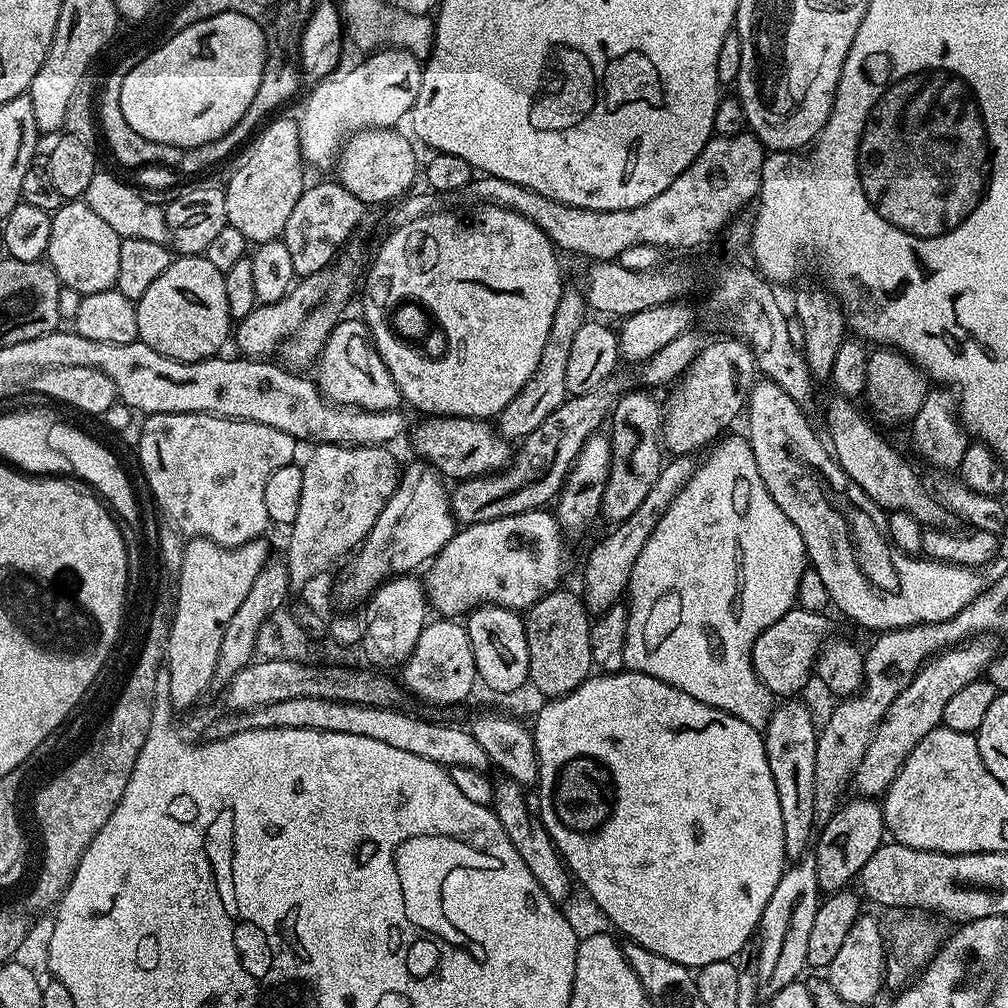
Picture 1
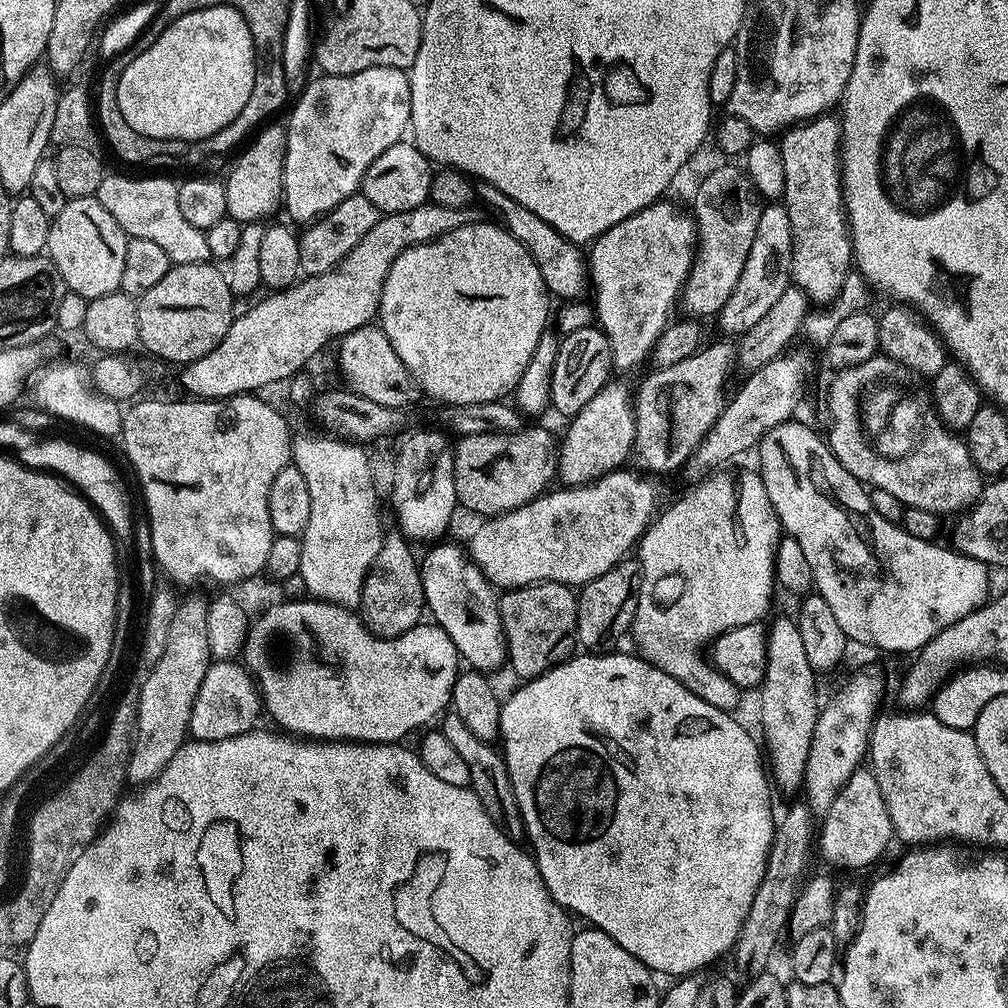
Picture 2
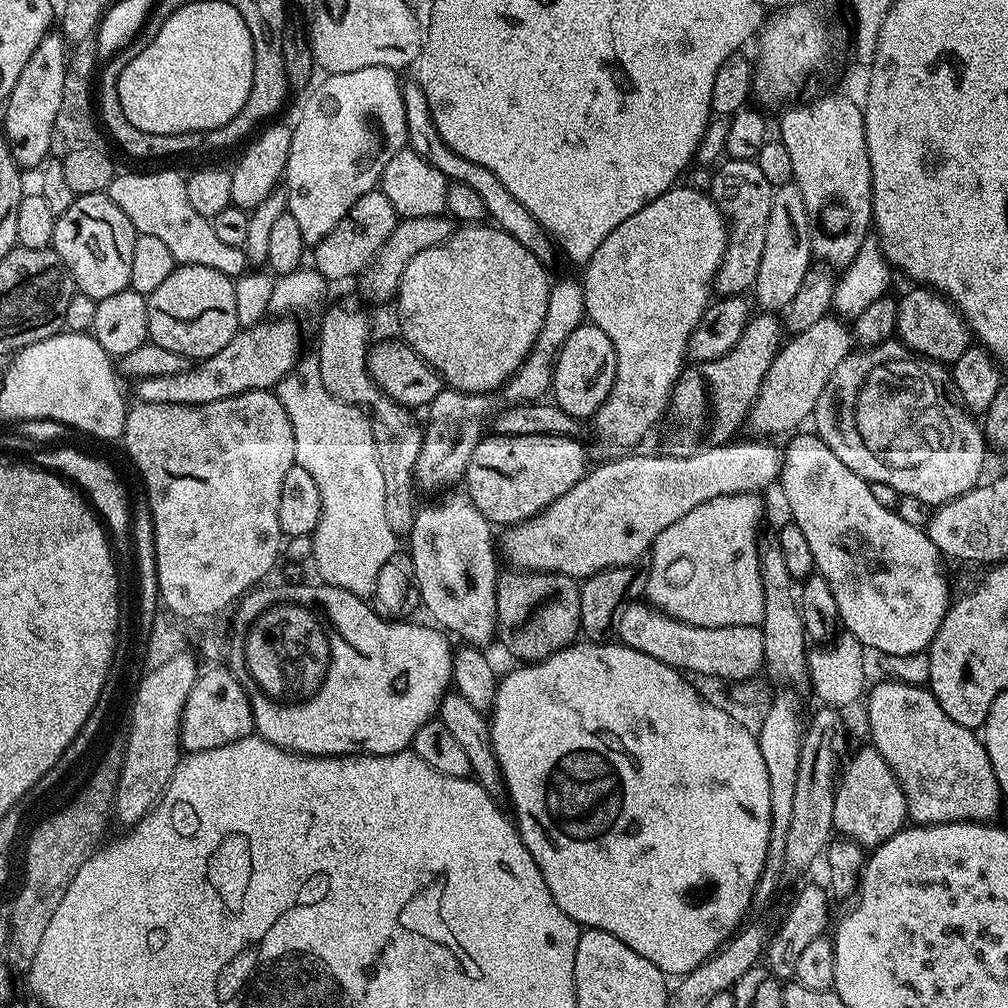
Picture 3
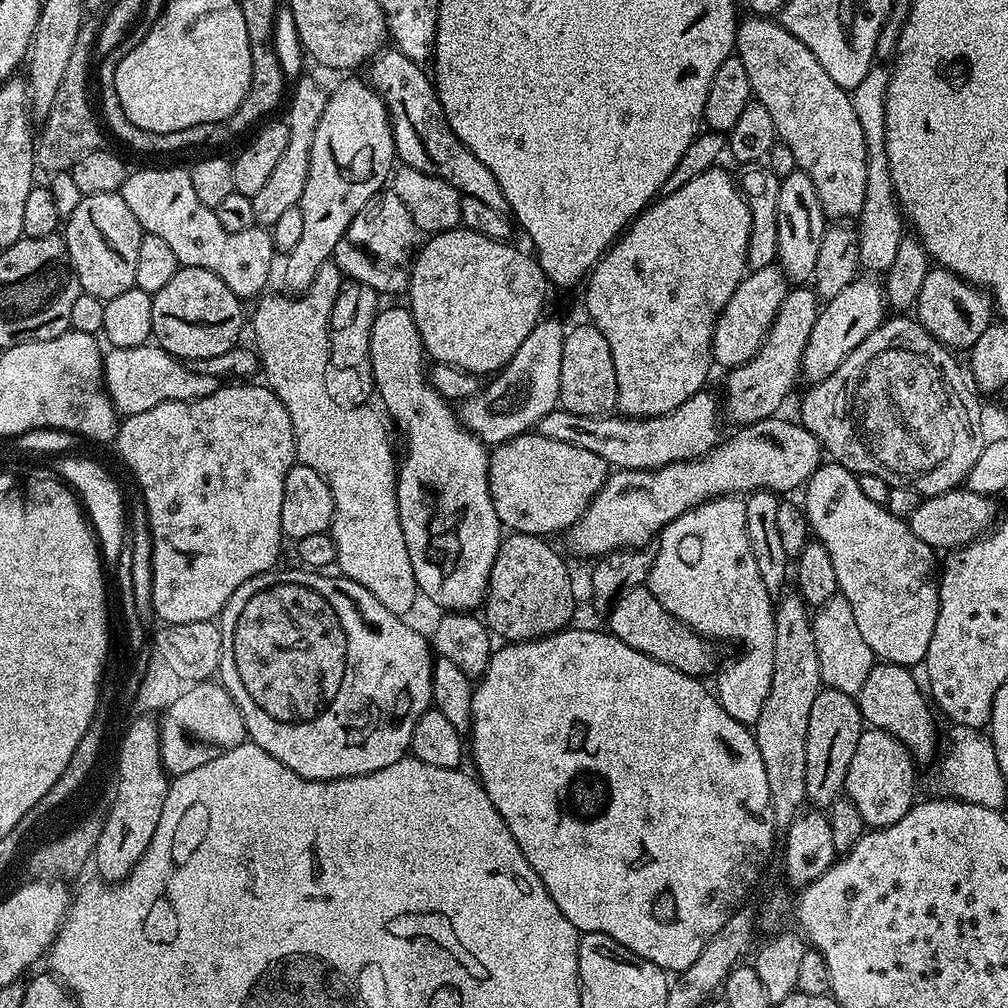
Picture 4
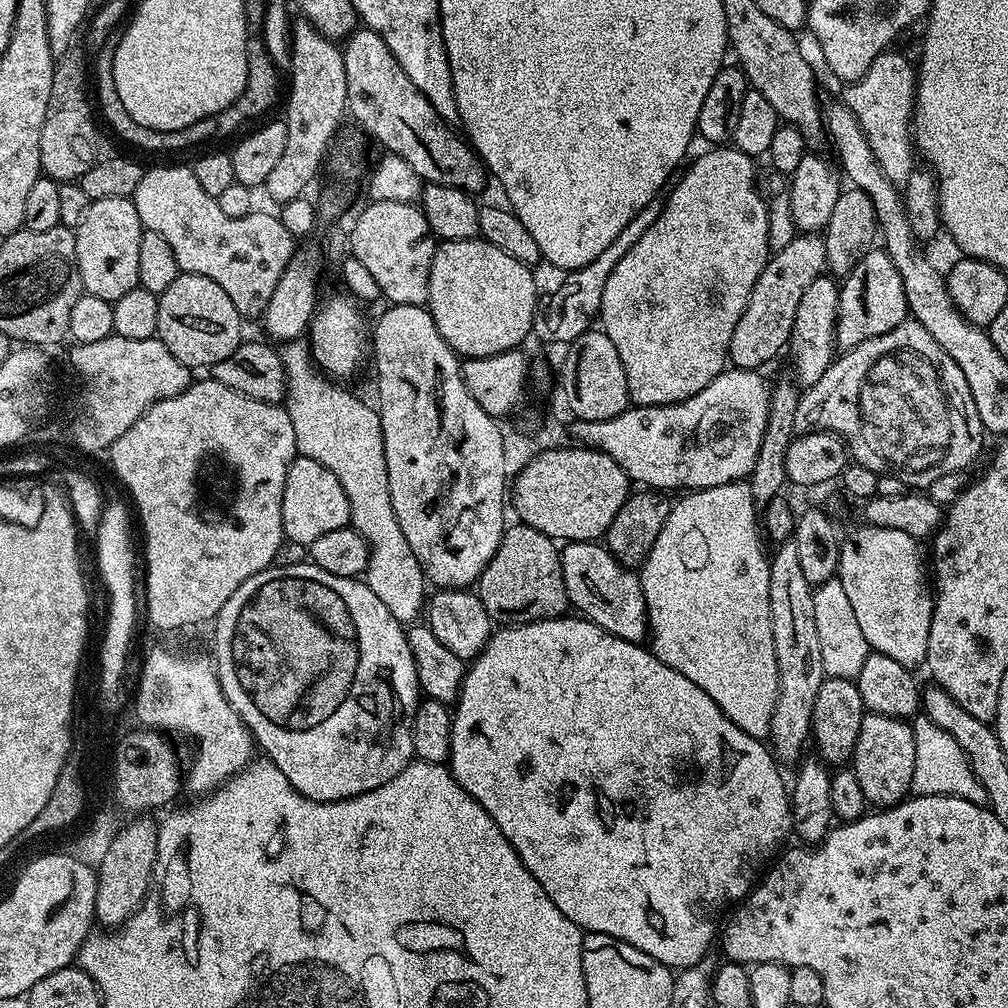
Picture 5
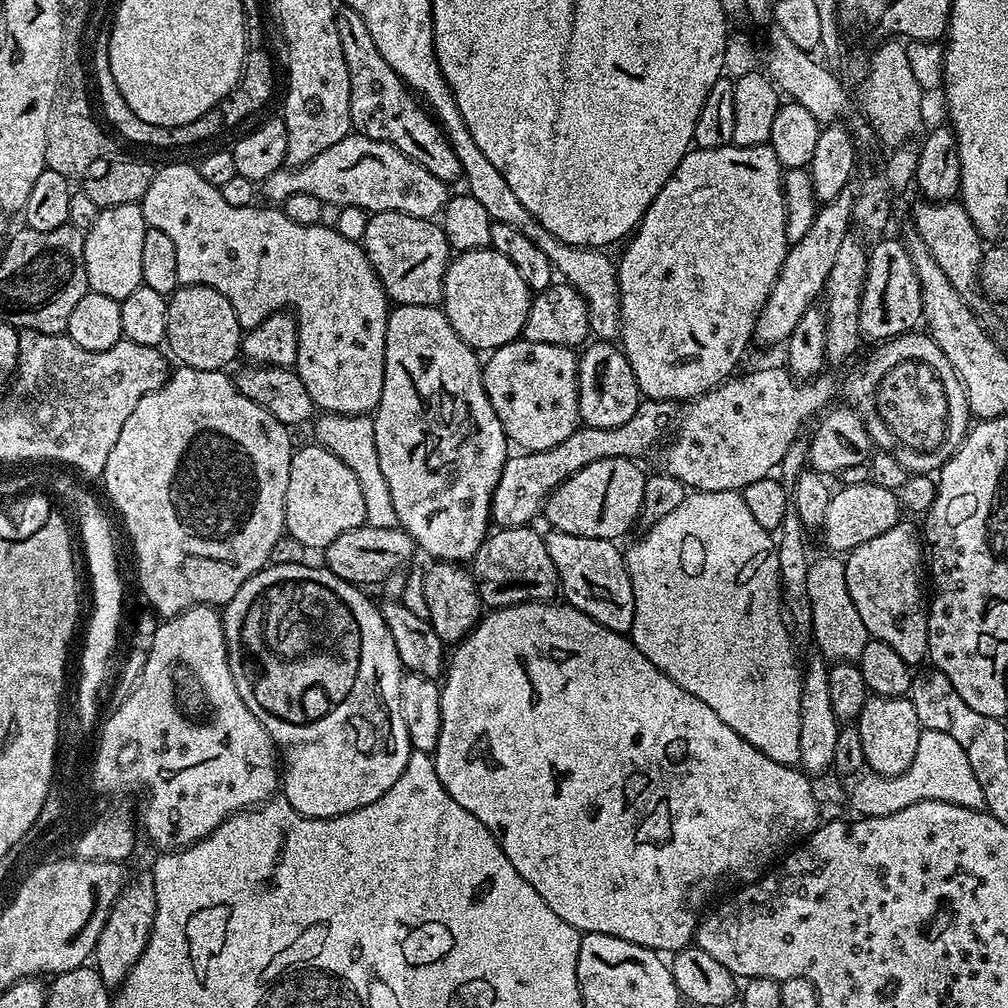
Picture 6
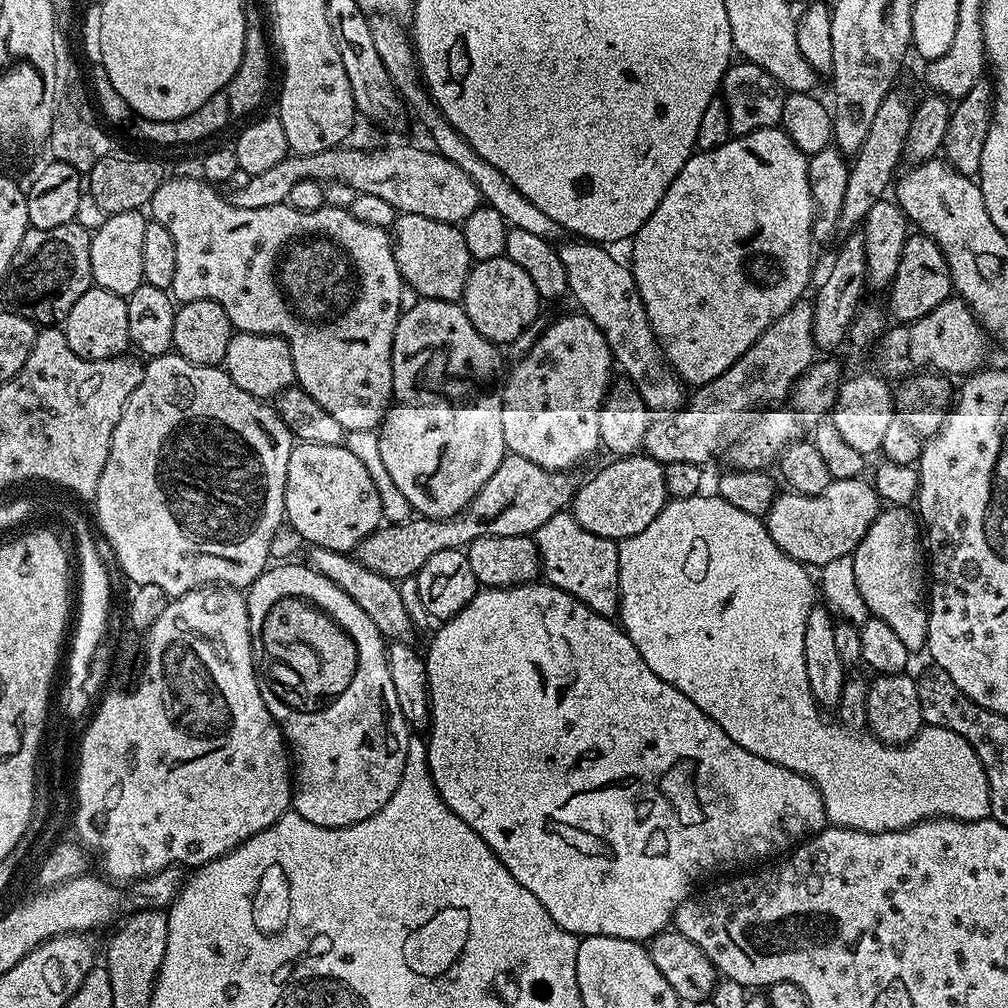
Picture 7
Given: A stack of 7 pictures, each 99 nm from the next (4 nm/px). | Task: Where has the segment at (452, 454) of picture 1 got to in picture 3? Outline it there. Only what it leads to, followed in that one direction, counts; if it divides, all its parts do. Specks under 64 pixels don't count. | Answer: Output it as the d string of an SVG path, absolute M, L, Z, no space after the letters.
M485 435L474 446L462 477L468 496L493 526L511 526L534 518L570 491L589 471L588 456L579 439L570 436Z

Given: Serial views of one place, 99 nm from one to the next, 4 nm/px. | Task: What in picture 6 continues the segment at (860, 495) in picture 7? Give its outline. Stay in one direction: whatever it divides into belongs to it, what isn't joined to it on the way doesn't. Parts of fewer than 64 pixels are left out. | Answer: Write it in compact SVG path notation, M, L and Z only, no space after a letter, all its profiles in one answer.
M871 482L838 488L832 492L822 525L824 540L833 548L829 548L833 553L847 554L853 548L862 546L862 542L870 542L870 538L878 538L878 534L893 531L901 523L902 507L897 493L882 486L874 486Z

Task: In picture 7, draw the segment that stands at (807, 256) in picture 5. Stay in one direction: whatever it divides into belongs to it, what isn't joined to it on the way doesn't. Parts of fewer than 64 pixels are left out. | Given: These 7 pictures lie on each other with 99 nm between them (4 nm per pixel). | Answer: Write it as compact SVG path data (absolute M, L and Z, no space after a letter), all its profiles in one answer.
M896 90L889 92L882 106L878 106L878 114L874 114L874 122L870 122L870 131L862 141L862 146L851 157L846 178L846 196L840 210L839 223L841 225L852 224L855 220L856 223L862 222L870 206L874 206L874 202L881 200L887 193L884 191L887 188L889 191L893 183L894 172L892 176L892 170L897 160L899 162L901 159L906 130L910 128L913 109L913 105L908 104L907 98L899 96L898 92Z

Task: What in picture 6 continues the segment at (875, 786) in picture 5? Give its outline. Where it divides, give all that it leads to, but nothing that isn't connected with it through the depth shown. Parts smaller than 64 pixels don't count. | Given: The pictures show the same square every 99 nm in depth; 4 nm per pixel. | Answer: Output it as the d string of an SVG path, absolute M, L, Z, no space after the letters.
M869 695L865 704L861 706L861 712L854 725L861 734L865 765L871 771L880 776L901 776L914 762L922 729L918 722L918 714L907 695Z

